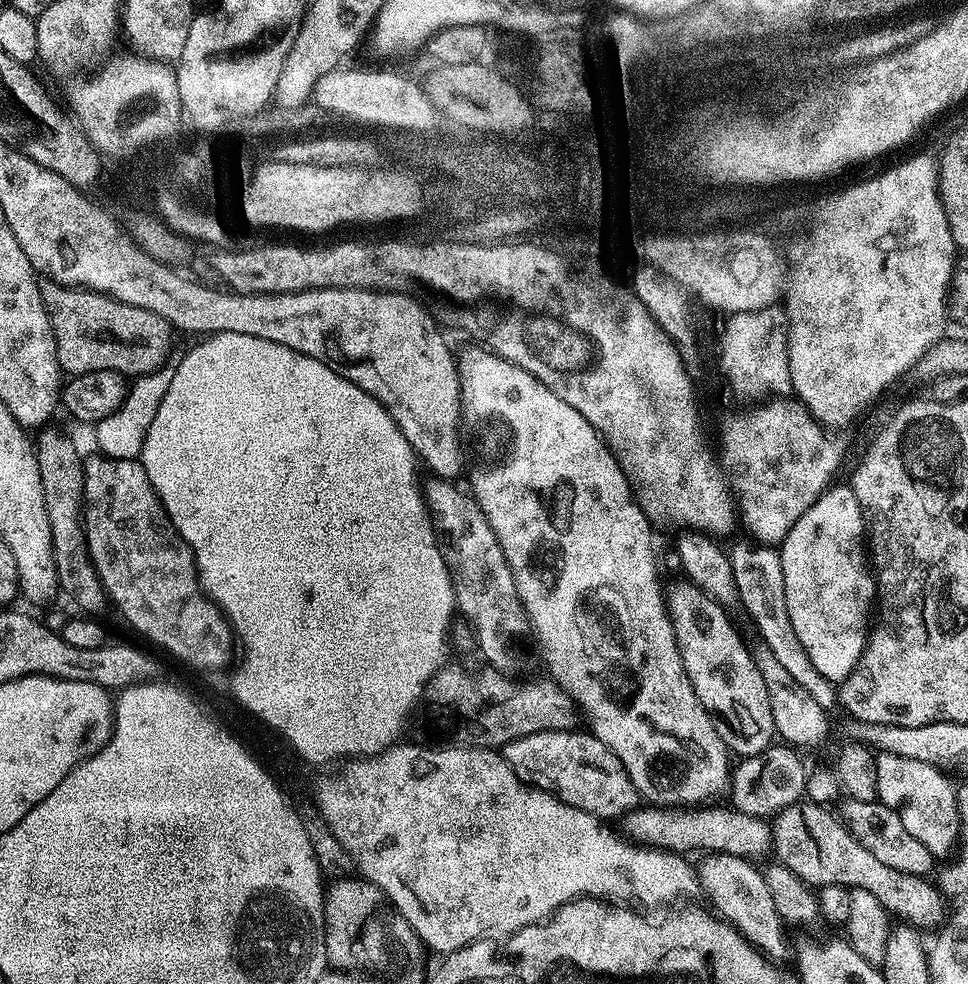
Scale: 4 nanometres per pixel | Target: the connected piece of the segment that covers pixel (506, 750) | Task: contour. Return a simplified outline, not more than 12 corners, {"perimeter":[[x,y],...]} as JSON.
{"perimeter":[[591,731],[535,732],[502,749],[522,782],[601,821],[641,803]]}

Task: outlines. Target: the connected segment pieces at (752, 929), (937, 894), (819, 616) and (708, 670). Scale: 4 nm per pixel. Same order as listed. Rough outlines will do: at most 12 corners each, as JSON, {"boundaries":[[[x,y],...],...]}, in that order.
{"boundaries":[[[717,852],[698,864],[717,913],[770,961],[786,925],[764,872]],[[823,804],[776,813],[779,863],[817,889],[867,890],[889,917],[939,929],[929,877],[890,870]],[[824,488],[778,551],[814,670],[844,680],[877,599],[864,511]],[[698,585],[666,596],[698,702],[737,757],[777,739],[766,678]]]}

